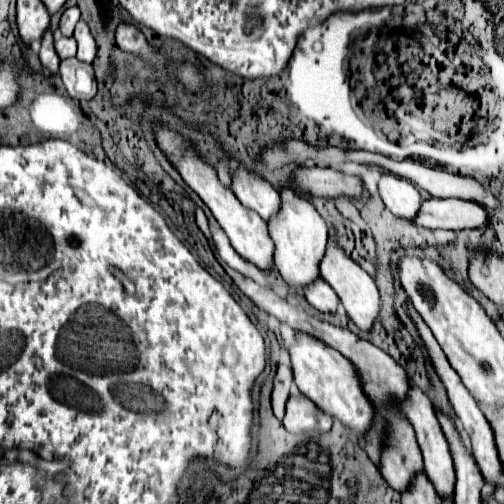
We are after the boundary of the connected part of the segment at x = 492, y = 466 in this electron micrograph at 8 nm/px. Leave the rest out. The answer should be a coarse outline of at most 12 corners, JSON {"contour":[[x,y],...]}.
{"contour":[[406,301],[428,359],[470,439],[488,485],[502,467],[490,423],[478,409],[420,313]]}

